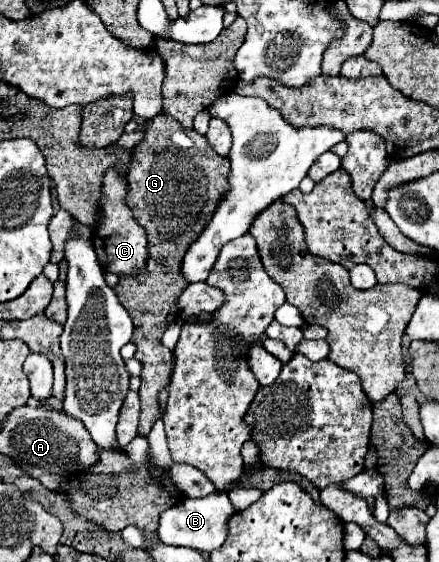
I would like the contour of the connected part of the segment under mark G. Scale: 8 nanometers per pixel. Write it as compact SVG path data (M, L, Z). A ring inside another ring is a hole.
M161 113L147 121L143 139L133 147L127 181L131 187L129 203L135 219L145 227L149 237L149 261L143 273L121 277L115 293L129 311L135 331L131 343L137 347L135 359L143 363L141 373L141 419L139 435L147 437L155 421L161 417L159 391L167 387L173 353L161 343L165 329L179 319L177 301L185 291L187 281L181 277L181 259L187 247L199 237L207 219L215 211L215 203L227 191L229 159L213 151L207 137L187 131L173 117Z

